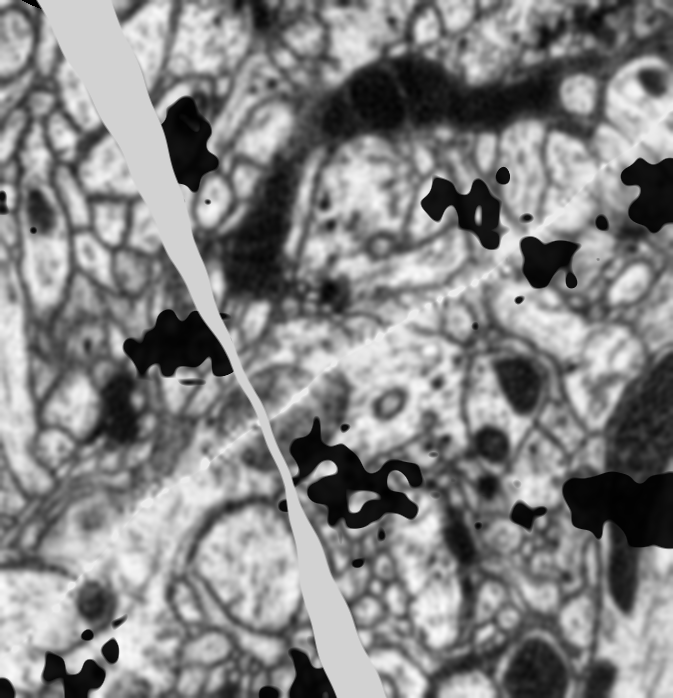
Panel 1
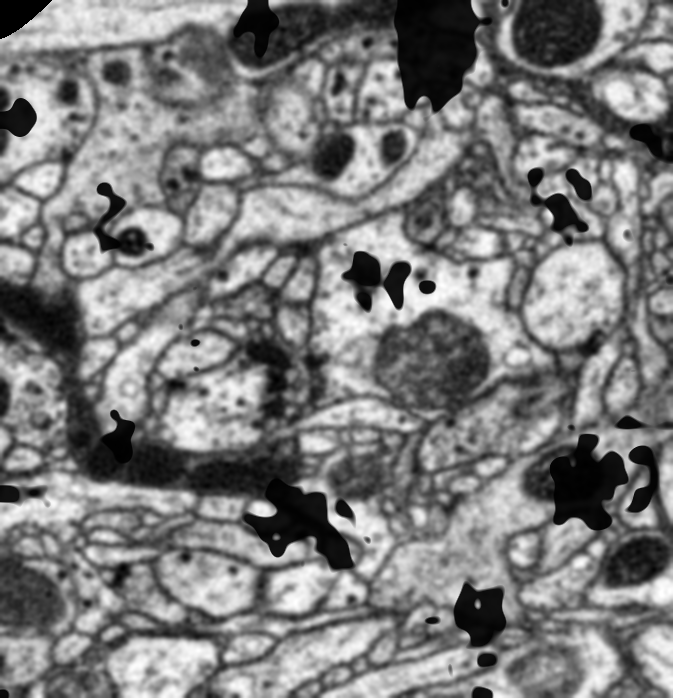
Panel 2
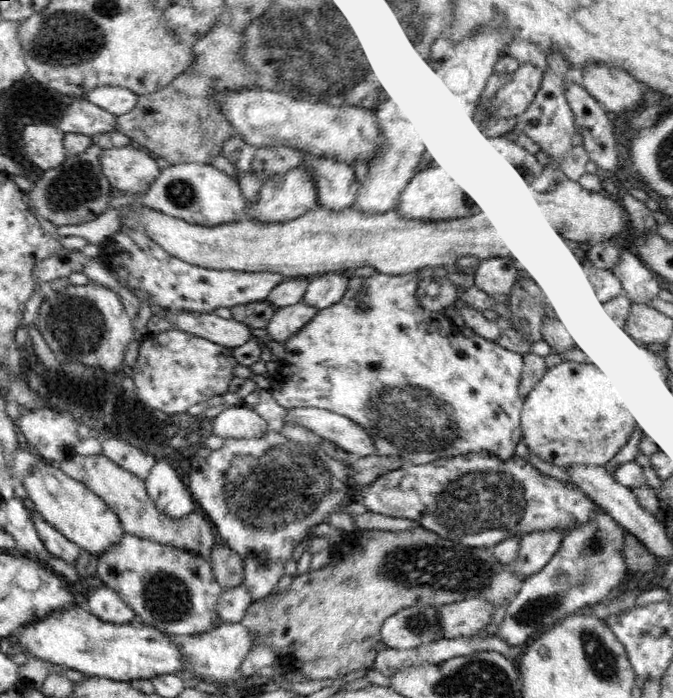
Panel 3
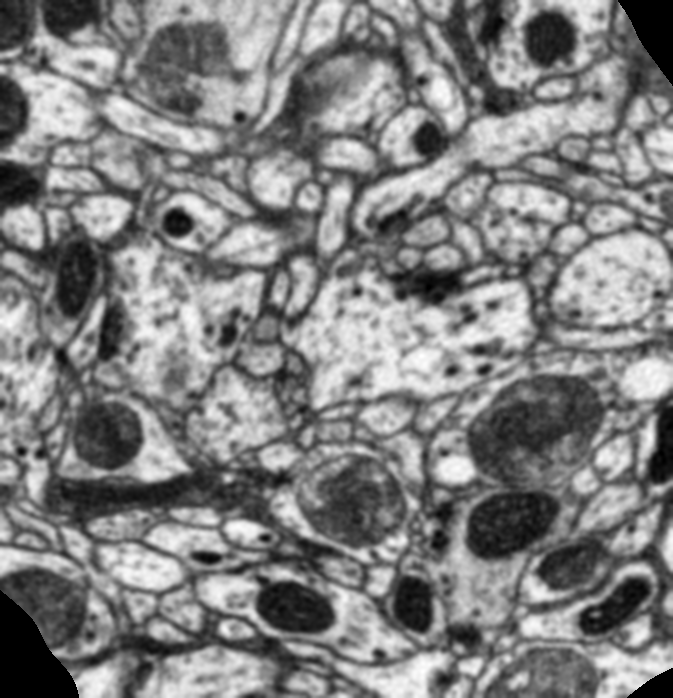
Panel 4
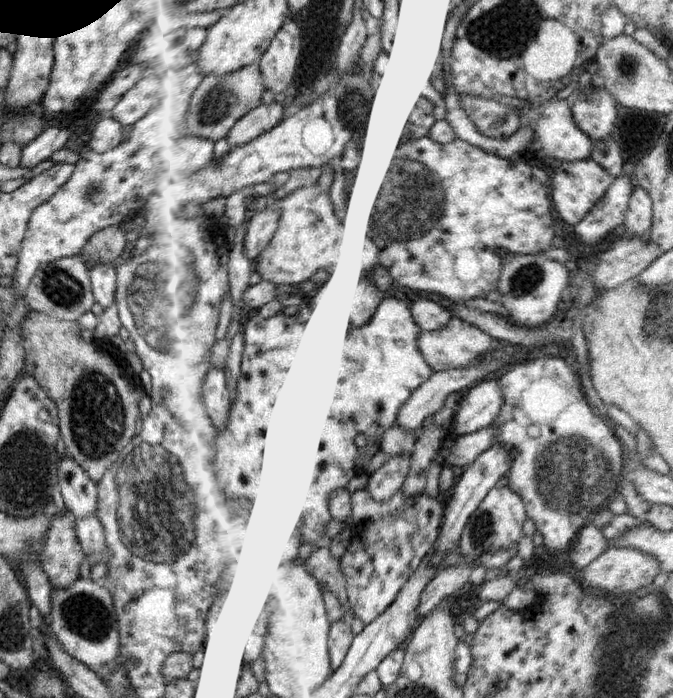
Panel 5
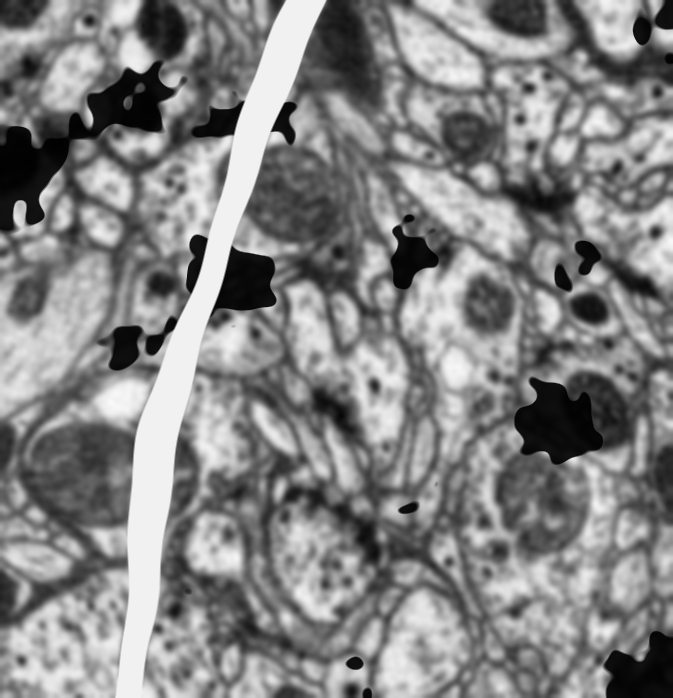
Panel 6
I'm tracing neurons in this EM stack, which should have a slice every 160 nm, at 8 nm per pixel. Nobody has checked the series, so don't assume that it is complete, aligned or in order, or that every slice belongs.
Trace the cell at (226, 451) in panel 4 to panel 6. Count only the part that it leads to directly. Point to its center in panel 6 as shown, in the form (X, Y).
(375, 262)

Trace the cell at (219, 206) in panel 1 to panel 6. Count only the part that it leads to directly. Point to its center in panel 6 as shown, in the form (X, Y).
(484, 175)

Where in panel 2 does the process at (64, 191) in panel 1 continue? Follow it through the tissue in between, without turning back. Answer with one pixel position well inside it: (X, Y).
(349, 590)

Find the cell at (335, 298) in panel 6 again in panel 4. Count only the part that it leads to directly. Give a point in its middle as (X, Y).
(264, 358)

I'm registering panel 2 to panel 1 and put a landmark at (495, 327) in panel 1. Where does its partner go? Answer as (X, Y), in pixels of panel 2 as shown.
(277, 236)

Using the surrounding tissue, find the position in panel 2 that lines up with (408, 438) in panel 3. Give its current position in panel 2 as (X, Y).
(439, 390)

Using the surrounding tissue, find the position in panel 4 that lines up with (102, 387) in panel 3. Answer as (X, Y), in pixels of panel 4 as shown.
(147, 469)

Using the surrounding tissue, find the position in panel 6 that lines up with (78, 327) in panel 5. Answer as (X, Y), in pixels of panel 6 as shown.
(579, 337)

